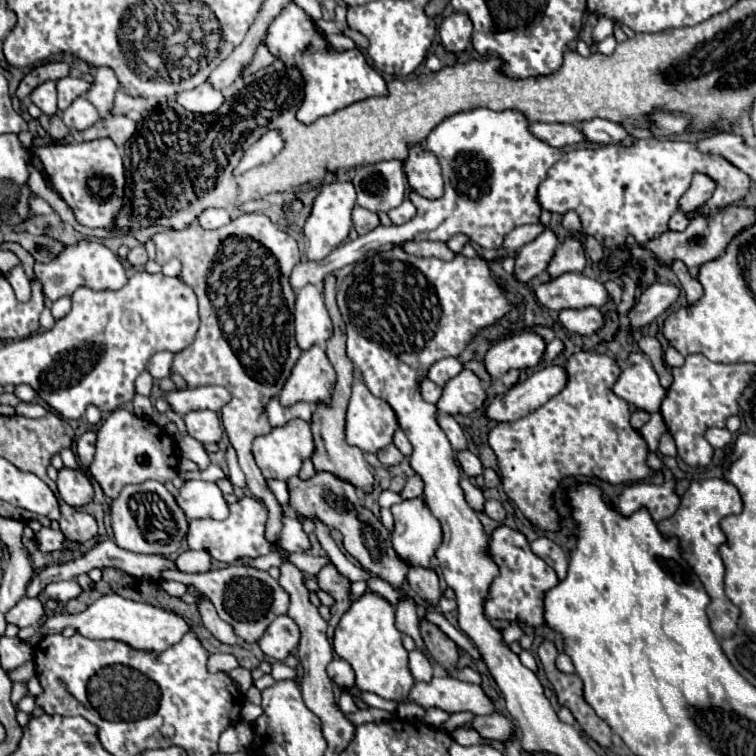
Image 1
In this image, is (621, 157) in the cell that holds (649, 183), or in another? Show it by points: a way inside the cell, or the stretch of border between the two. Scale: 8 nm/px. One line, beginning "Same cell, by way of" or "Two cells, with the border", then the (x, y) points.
Same cell, by way of (638, 171)

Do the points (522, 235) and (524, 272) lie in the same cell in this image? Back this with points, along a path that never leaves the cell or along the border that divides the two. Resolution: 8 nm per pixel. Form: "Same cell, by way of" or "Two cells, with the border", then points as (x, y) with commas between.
Two cells, with the border (516, 254), (522, 246), (535, 240), (547, 227)

